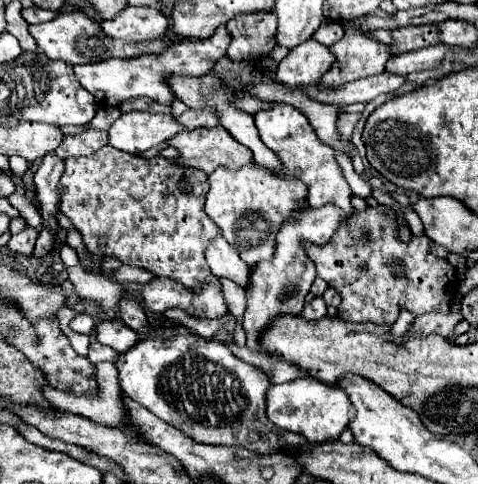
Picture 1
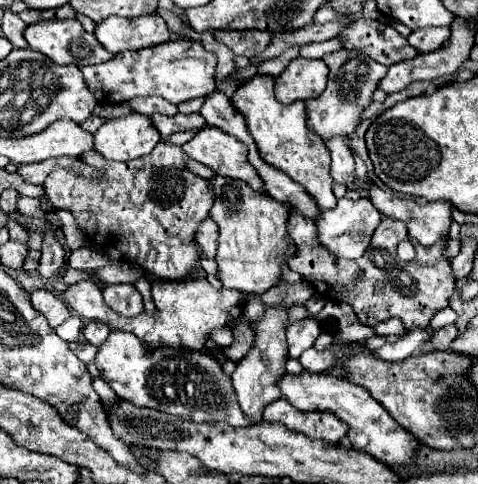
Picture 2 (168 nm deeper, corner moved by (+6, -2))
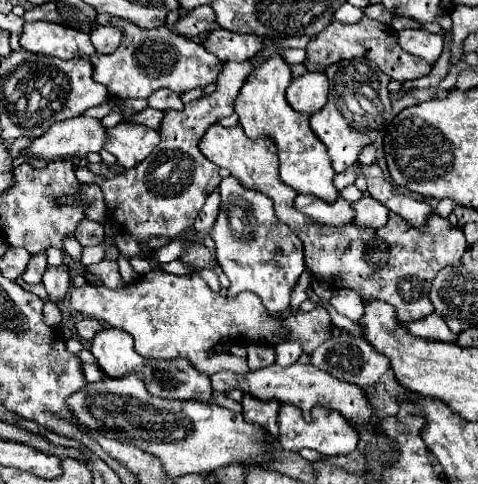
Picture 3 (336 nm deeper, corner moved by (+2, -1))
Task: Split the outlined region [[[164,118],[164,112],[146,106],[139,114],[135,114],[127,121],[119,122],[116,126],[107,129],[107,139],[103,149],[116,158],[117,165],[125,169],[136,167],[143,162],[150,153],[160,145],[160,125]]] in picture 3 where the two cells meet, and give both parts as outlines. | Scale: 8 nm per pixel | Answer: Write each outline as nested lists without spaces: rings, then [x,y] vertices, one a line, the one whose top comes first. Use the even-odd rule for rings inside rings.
[[[146,106],[145,110],[142,110],[139,114],[133,115],[128,121],[137,123],[137,125],[147,126],[154,130],[159,130],[163,118],[164,112]]]
[[[127,120],[107,129],[103,149],[113,154],[117,165],[131,169],[143,162],[160,145],[160,140],[159,130]]]

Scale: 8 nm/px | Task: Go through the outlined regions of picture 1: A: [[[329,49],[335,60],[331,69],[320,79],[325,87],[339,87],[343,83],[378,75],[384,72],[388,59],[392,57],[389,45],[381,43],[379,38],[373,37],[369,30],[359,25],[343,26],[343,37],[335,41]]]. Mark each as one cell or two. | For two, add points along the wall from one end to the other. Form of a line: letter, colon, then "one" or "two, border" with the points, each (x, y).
A: one

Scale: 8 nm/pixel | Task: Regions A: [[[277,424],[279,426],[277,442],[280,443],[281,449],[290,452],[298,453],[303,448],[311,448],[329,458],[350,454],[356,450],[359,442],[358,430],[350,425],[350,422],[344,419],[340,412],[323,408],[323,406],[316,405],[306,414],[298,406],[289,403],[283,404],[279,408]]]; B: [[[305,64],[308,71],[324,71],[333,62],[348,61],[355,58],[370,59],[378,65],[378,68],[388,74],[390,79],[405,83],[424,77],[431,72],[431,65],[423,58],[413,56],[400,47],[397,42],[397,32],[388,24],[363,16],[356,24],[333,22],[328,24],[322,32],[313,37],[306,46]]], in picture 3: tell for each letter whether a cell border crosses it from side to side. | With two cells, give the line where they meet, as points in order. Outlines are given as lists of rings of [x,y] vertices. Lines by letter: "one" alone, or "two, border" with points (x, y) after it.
A: one
B: one

